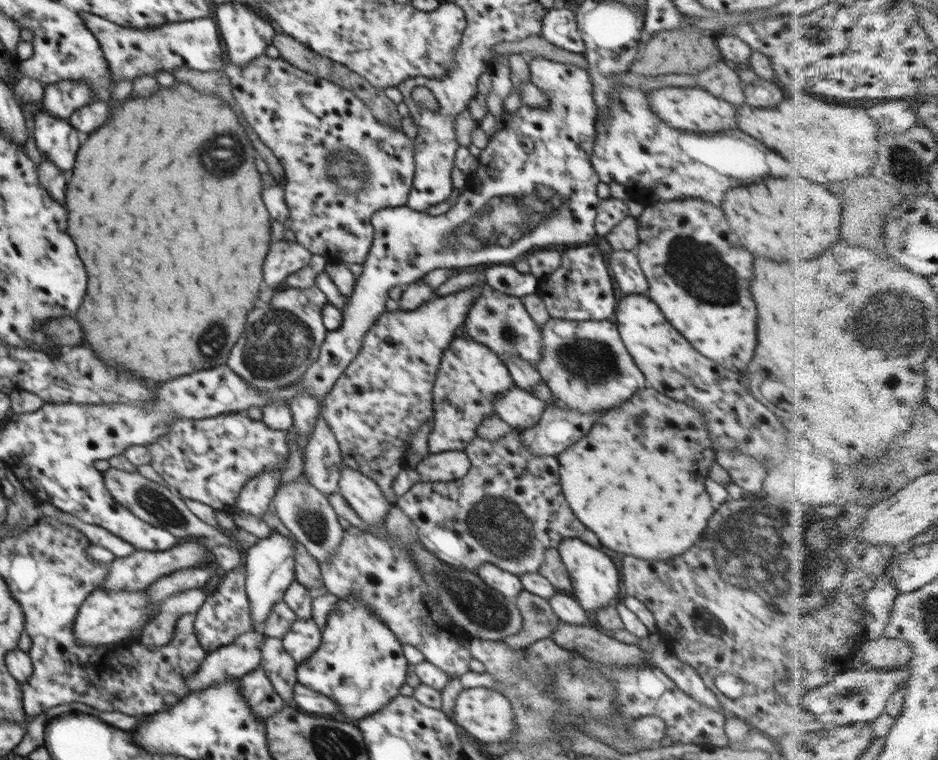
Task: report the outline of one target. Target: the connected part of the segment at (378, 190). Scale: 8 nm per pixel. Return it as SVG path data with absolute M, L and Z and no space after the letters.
M262 54L249 63L248 66L228 64L223 72L228 76L232 87L231 93L234 95L239 110L242 111L249 127L258 136L260 142L264 143L274 153L274 156L278 158L284 168L286 185L283 187L283 191L285 192L286 204L290 209L289 218L285 220L284 225L294 232L297 242L307 248L313 255L328 258L331 264L334 265L337 263L362 265L373 243L374 229L370 224L372 215L377 210L386 207L404 207L407 203L415 173L414 152L416 152L416 149L414 149L414 140L406 136L401 128L392 128L380 122L351 90L291 66L289 62L281 57L270 58Z

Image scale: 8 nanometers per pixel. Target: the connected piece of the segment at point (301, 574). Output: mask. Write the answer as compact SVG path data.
M296 540L295 581L305 586L314 597L325 595L328 590L323 583L319 564L315 563L308 550Z

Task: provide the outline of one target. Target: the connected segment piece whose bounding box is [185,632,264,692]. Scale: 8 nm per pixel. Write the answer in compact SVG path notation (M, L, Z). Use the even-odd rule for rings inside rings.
M248 632L234 642L208 653L198 670L185 680L190 692L200 692L210 688L212 682L222 682L227 678L240 678L259 668L262 658L262 633Z

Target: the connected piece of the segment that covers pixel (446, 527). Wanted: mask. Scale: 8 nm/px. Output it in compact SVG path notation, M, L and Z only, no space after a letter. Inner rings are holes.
M517 430L498 440L486 440L476 435L464 452L471 462L465 476L455 481L420 482L394 503L412 521L422 545L438 560L452 568L469 571L476 571L482 564L490 562L518 577L519 574L538 573L544 564L545 552L557 549L565 538L580 538L586 545L600 546L598 538L572 513L562 494L557 457L532 454L523 445Z

